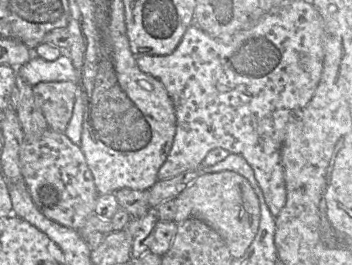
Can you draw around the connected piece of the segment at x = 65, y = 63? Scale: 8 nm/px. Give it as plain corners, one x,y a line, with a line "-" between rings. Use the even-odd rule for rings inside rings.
62,53
56,60
47,61
36,55
17,69
18,74
31,86
40,82
71,81
77,84
77,72
71,58

